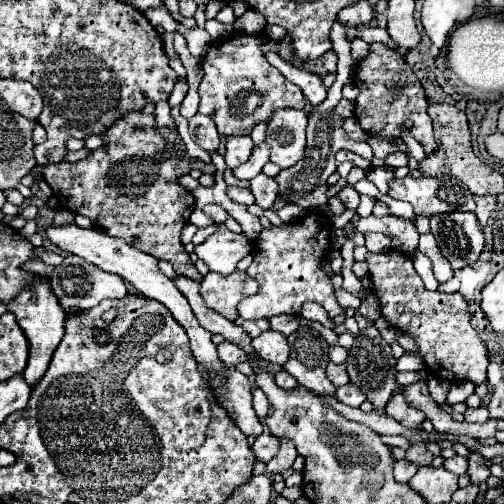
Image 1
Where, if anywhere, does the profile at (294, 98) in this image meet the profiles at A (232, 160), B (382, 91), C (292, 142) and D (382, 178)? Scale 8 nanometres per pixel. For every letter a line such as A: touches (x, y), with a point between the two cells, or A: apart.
A: touches (238, 135)
B: apart
C: touches (285, 108)
D: apart

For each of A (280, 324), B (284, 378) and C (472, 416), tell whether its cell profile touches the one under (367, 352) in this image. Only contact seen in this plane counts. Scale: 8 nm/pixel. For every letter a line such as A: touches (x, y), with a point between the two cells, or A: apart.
A: apart
B: apart
C: apart

